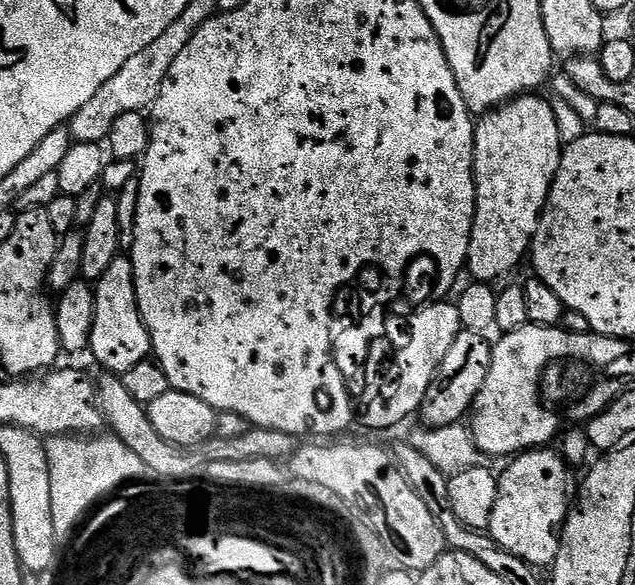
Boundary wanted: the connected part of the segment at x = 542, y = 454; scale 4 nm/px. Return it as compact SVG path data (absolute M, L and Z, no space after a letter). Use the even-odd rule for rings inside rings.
M534 448L524 451L516 455L509 464L510 466L505 471L500 471L497 479L495 508L491 512L491 524L487 533L507 552L511 552L511 556L519 556L519 560L523 560L528 566L552 567L559 556L561 528L569 517L571 503L575 498L575 486L569 483L571 467L553 448Z

